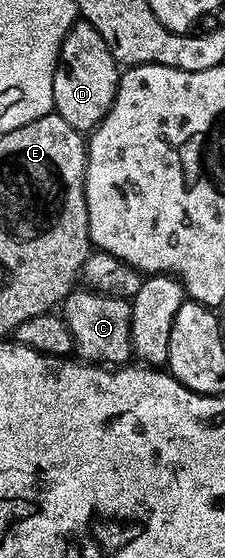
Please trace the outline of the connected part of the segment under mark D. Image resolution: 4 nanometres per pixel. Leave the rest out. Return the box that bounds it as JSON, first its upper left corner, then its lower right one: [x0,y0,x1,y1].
[53,18,120,134]

